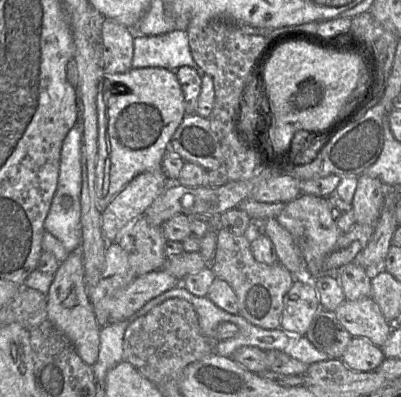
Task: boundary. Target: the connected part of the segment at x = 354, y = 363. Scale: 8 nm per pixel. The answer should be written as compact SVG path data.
M352 337L341 360L354 371L375 371L385 360L381 347L360 337Z

